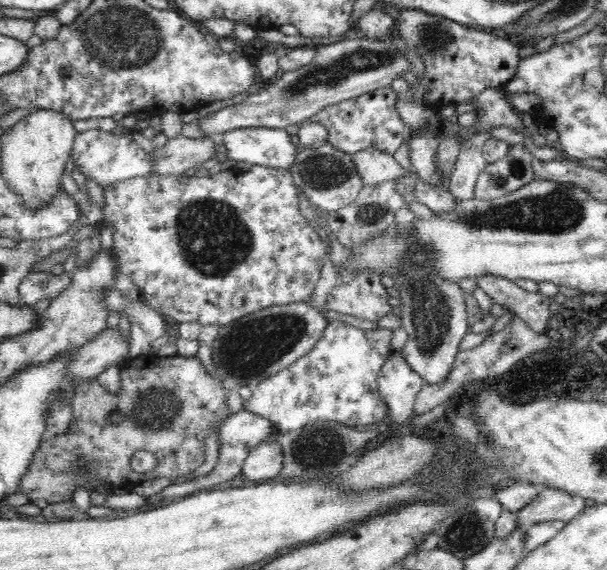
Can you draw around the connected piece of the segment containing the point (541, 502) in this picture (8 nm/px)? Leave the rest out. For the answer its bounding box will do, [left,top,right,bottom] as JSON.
[516,488,585,525]

